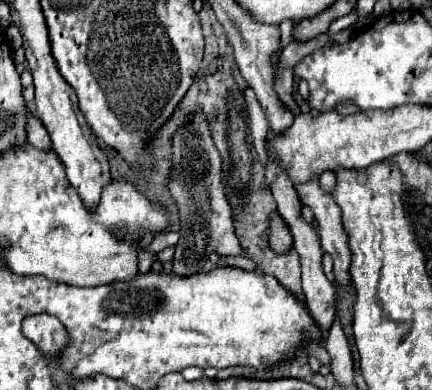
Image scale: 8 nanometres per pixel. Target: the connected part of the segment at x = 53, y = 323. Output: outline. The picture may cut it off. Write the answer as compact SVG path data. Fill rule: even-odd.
M30 315L22 323L22 333L34 341L46 355L64 349L68 343L64 325L52 315Z

